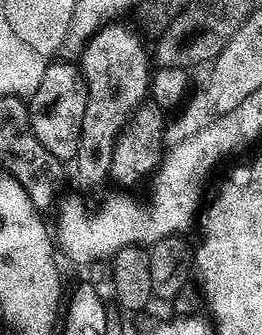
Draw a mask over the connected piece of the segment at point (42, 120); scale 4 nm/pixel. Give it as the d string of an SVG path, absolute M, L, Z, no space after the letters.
M55 61L48 69L44 69L44 77L40 80L40 89L29 96L30 124L44 149L63 161L74 161L78 158L80 145L80 129L84 125L84 109L86 108L86 80L81 70L73 67L70 61Z

